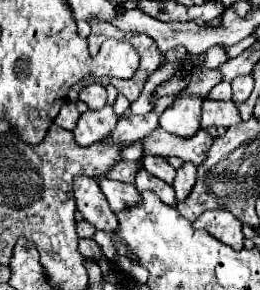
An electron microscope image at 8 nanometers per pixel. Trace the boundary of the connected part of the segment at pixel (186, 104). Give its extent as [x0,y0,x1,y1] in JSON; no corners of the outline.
[160,97,202,137]

